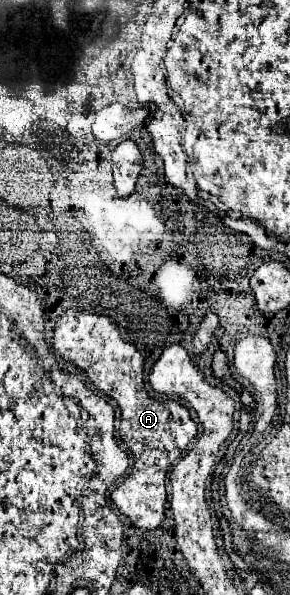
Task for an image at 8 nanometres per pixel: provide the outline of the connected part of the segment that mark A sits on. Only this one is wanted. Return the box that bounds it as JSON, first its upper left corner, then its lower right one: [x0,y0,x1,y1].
[53,309,197,531]

